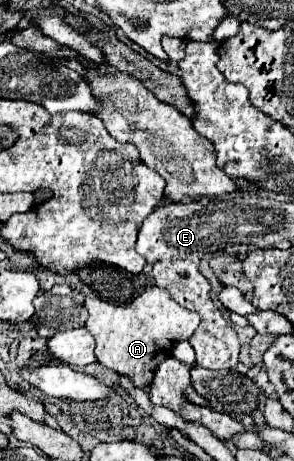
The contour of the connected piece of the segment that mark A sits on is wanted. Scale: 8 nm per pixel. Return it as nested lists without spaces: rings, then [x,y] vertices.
[[[157,286],[147,288],[127,306],[115,306],[101,298],[85,298],[85,308],[89,310],[85,328],[97,340],[97,362],[101,362],[105,368],[129,376],[139,388],[151,386],[157,362],[171,356],[173,344],[191,338],[191,334],[199,326],[197,314],[181,310],[181,306],[173,302],[169,292]]]

